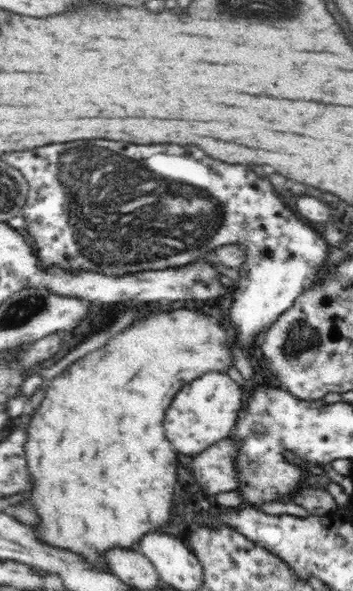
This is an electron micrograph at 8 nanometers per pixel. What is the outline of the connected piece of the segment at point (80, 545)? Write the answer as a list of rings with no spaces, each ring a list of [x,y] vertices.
[[[178,309],[178,311],[160,311],[160,313],[152,312],[152,315],[132,323],[130,327],[126,327],[121,332],[113,335],[110,340],[104,342],[101,348],[91,351],[82,359],[77,359],[71,363],[61,374],[53,377],[52,380],[45,383],[46,395],[41,402],[40,407],[31,417],[27,429],[28,443],[24,443],[26,447],[26,463],[28,463],[28,473],[32,473],[34,479],[34,489],[28,491],[27,501],[24,506],[34,508],[40,521],[32,527],[37,533],[38,538],[42,542],[58,548],[60,550],[72,551],[74,554],[80,554],[88,564],[92,564],[95,569],[101,571],[110,571],[107,565],[107,559],[103,555],[112,548],[131,549],[134,544],[140,543],[143,539],[144,531],[148,529],[158,529],[160,525],[164,525],[168,521],[172,505],[172,495],[174,495],[174,485],[176,485],[176,451],[172,449],[172,445],[168,443],[166,435],[164,435],[164,411],[168,409],[168,403],[172,403],[174,395],[180,391],[180,387],[184,387],[186,383],[190,383],[192,379],[198,379],[200,375],[208,373],[208,371],[220,371],[226,373],[228,367],[232,367],[234,357],[228,345],[228,335],[226,329],[216,323],[212,317],[206,317],[200,311],[188,311],[188,309]]]

